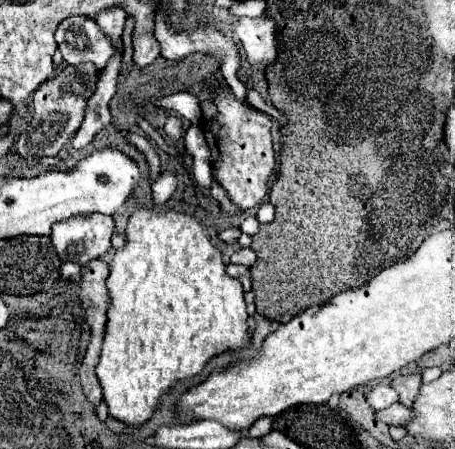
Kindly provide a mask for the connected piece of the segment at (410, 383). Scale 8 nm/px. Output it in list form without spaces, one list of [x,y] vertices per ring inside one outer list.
[[[418,373],[396,377],[390,383],[390,387],[400,395],[400,403],[406,405],[406,407],[412,407],[414,399],[416,399],[416,395],[420,391],[420,385],[422,385],[422,377]]]

